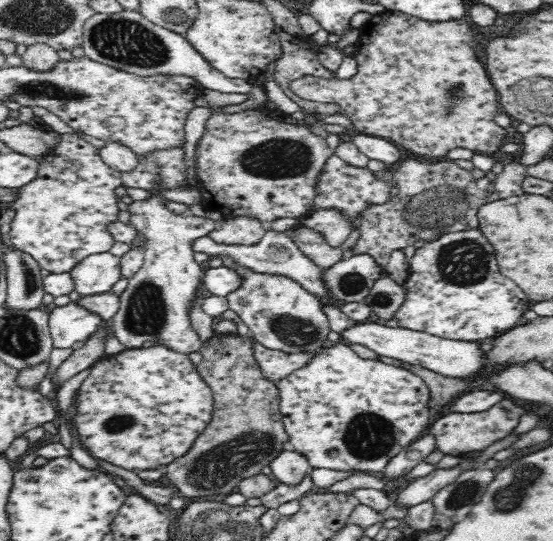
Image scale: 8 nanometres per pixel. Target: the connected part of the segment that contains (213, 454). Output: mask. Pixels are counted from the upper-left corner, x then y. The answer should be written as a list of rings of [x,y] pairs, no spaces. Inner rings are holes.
[[[217,334],[202,342],[199,352],[203,356],[197,370],[213,394],[213,417],[205,431],[195,439],[193,447],[183,457],[178,457],[163,467],[163,474],[173,483],[173,490],[181,497],[201,498],[210,495],[225,495],[236,491],[240,481],[261,473],[281,451],[288,448],[286,432],[280,412],[279,388],[276,382],[267,379],[259,369],[254,357],[253,337],[239,334]]]

